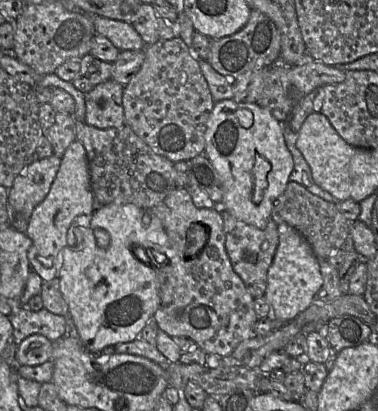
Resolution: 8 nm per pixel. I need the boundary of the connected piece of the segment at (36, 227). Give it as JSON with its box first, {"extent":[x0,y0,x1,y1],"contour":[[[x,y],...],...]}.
{"extent":[26,140,93,281],"contour":[[[74,140],[61,158],[59,170],[47,196],[32,212],[26,231],[32,241],[27,255],[31,271],[35,271],[44,281],[57,278],[62,248],[82,248],[82,227],[90,227],[93,201],[86,150],[80,141]]]}

